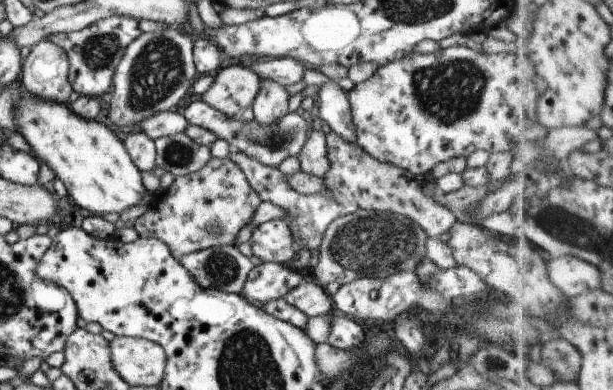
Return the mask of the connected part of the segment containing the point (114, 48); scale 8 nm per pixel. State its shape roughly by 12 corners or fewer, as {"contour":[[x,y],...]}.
{"contour":[[129,16],[49,34],[66,53],[72,90],[111,92],[124,51],[141,37]]}

